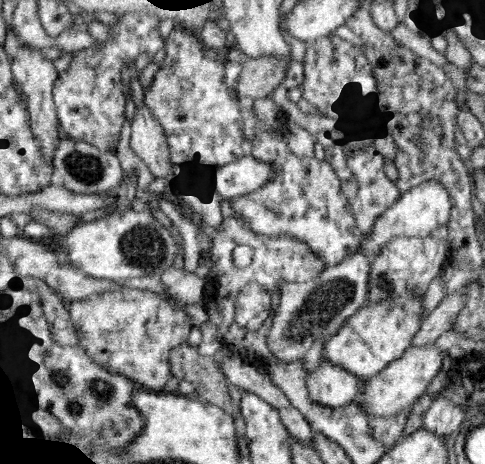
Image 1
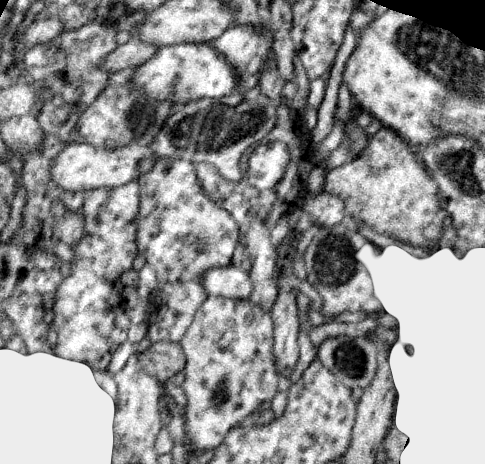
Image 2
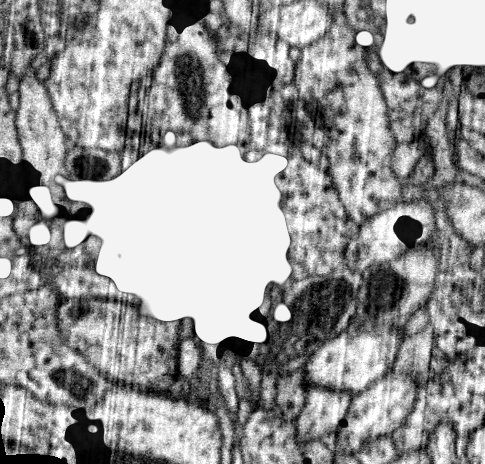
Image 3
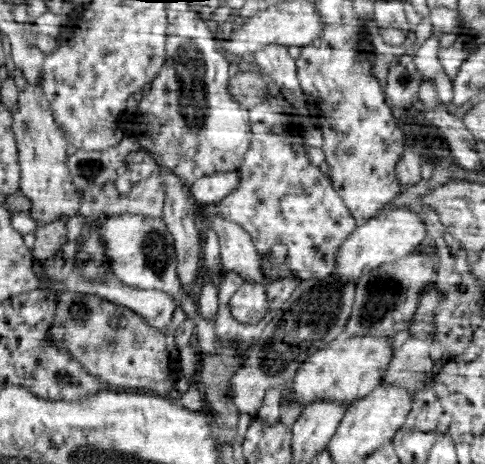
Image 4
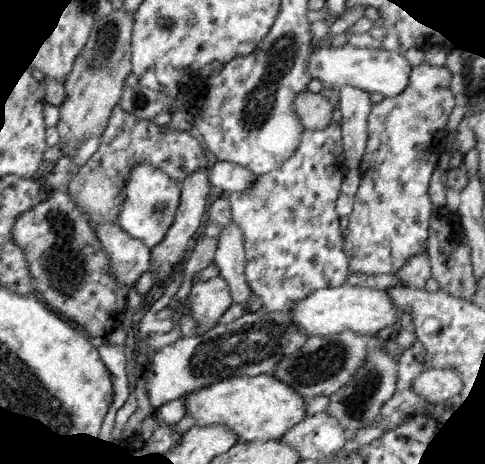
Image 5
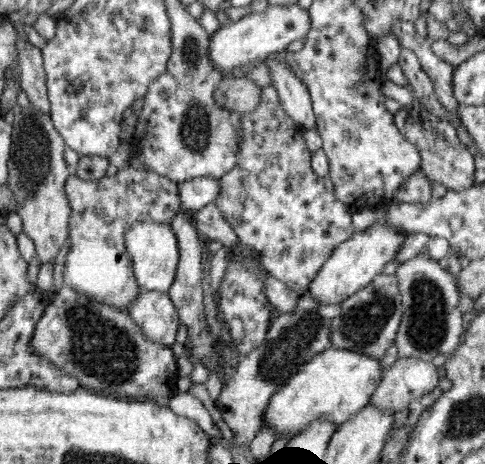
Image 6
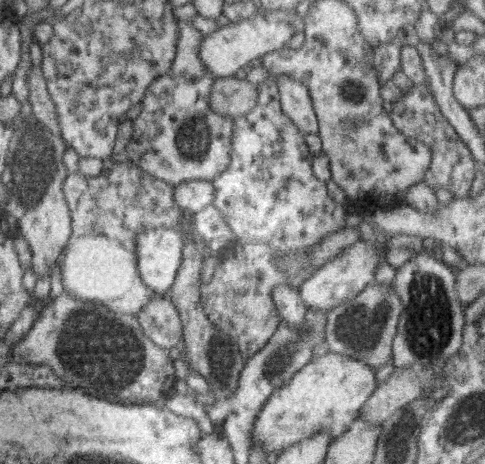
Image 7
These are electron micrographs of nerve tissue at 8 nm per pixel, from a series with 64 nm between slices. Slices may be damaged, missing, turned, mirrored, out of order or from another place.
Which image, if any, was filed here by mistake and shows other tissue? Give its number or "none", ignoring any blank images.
none

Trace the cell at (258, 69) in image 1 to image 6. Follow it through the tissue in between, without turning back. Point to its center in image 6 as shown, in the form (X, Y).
(242, 95)

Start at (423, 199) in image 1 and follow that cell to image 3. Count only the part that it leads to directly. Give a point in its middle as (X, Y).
(386, 238)

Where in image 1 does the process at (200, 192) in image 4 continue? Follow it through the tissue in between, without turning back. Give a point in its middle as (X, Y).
(249, 175)

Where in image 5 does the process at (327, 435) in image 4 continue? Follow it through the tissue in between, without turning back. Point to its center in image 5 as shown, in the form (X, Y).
(196, 449)

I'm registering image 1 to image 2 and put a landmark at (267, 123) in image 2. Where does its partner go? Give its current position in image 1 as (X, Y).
(271, 340)

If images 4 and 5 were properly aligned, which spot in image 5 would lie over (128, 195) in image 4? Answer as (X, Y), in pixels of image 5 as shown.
(161, 144)

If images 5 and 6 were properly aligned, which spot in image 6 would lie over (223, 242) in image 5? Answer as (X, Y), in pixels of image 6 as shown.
(230, 250)

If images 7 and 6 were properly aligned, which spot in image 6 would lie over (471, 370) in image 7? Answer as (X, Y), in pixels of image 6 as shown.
(471, 370)

